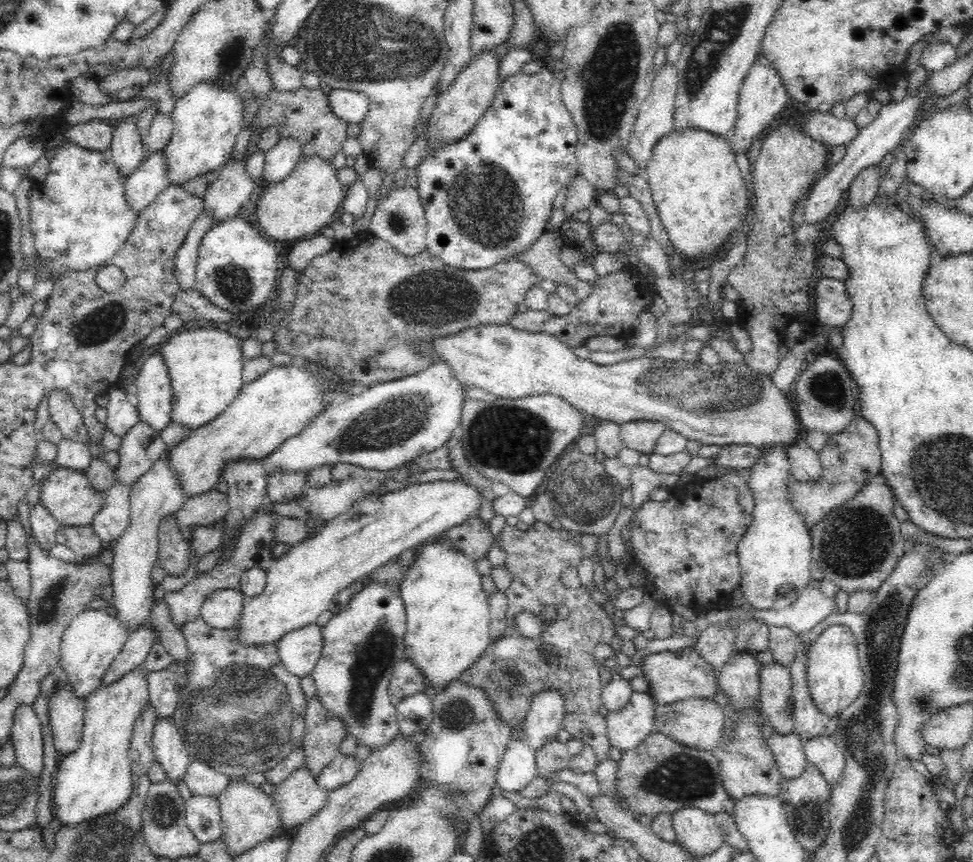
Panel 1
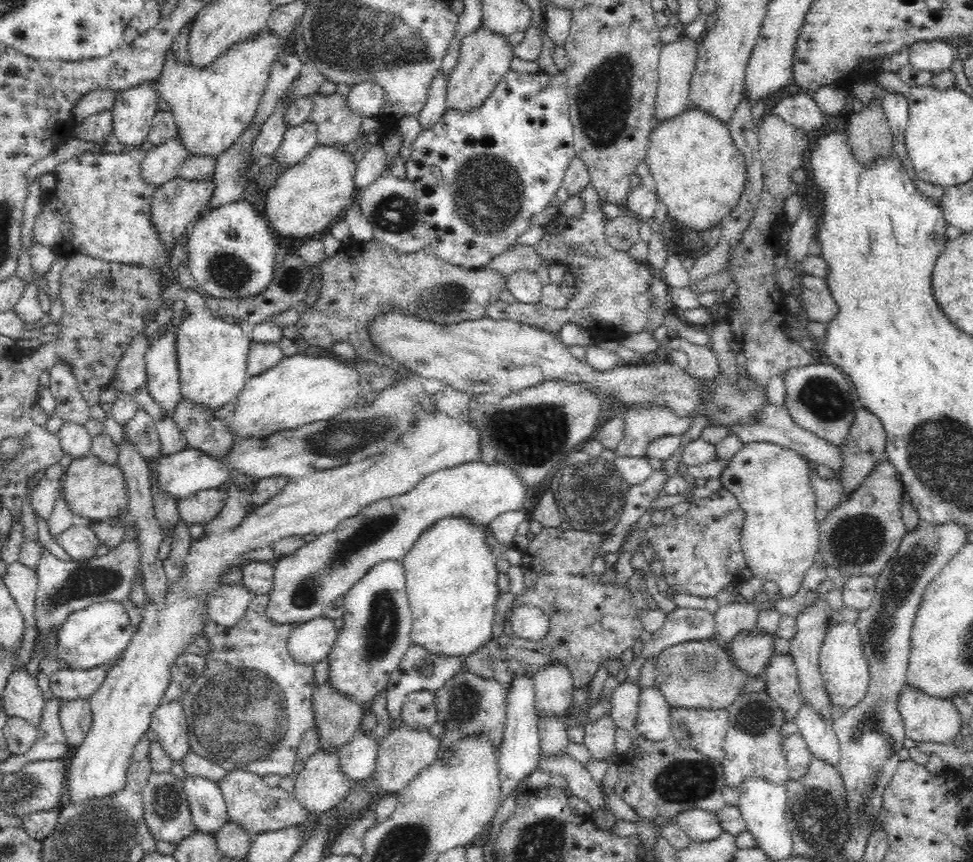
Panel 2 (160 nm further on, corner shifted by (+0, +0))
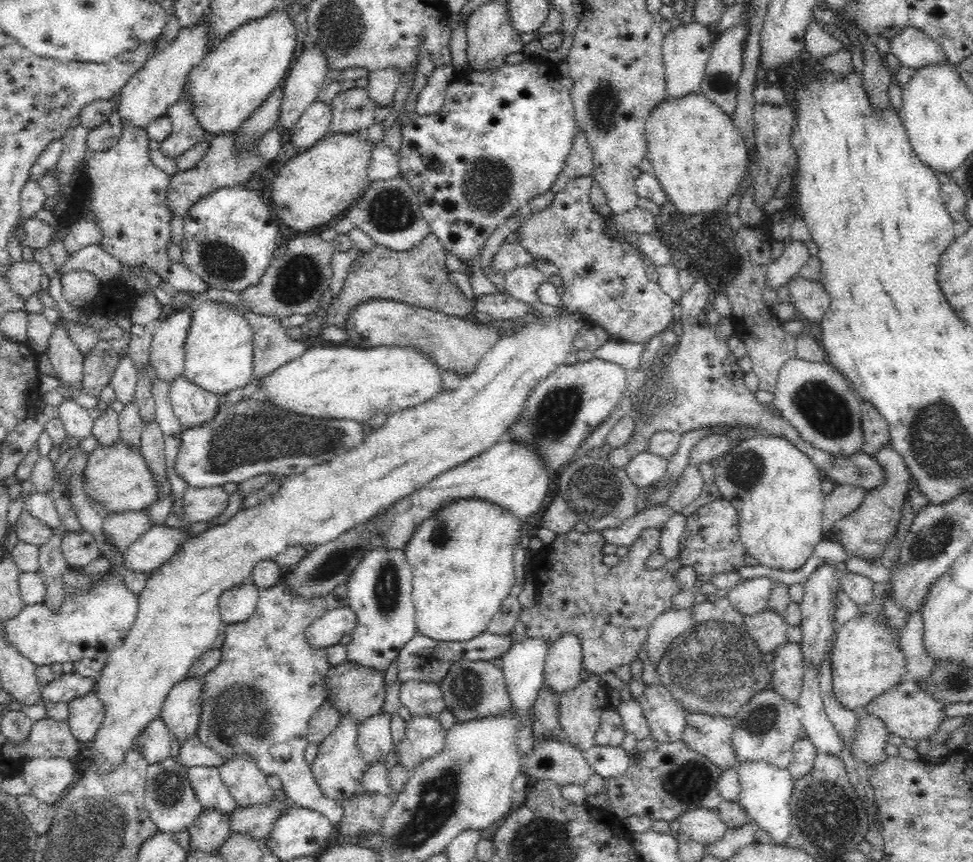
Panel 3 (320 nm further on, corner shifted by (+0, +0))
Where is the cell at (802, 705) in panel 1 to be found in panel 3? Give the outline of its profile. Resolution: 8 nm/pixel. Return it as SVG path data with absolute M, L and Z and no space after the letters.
M824 562L817 566L814 571L809 575L808 580L803 584L804 596L800 603L801 606L801 627L802 627L802 654L805 662L811 662L815 666L819 666L824 658L824 652L828 648L830 636L837 628L834 620L835 616L835 603L837 593L841 590L839 578L842 574L840 569L837 568L837 563Z

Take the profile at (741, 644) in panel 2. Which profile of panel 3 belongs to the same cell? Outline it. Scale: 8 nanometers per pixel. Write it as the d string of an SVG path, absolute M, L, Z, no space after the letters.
M771 608L762 610L760 614L745 616L742 623L764 653L774 652L788 640L789 624L781 612L774 612Z

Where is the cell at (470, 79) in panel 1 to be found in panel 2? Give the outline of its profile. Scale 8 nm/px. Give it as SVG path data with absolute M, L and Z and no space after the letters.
M480 24L475 32L462 40L458 62L447 76L446 109L470 111L479 108L511 69L510 61L514 56L514 47L509 44L506 37Z

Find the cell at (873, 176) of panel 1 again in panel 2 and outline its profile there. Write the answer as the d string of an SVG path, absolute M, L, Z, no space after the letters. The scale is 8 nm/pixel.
M874 96L860 112L854 112L847 124L849 145L860 162L870 162L876 156L890 154L893 134L889 127L882 96Z

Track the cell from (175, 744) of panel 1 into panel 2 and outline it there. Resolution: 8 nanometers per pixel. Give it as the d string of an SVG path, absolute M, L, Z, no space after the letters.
M180 698L162 702L153 712L150 729L168 756L174 760L184 758L191 750L188 739L187 716Z

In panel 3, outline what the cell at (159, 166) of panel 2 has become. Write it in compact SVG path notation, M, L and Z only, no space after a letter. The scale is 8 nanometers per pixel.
M184 93L178 102L170 106L167 115L173 129L170 136L162 142L160 150L168 156L175 159L197 142L208 142L212 138L194 117L194 105L187 94Z

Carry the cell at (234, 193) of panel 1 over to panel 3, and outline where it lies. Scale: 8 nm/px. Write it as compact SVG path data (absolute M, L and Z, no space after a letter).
M318 45L298 52L282 82L282 103L275 124L278 130L287 135L302 114L317 102L317 94L326 83L329 72L326 55Z

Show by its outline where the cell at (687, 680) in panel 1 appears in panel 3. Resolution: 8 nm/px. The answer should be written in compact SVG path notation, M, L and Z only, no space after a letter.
M704 620L693 624L670 643L656 663L657 673L660 684L671 692L674 700L688 713L733 718L750 698L771 684L772 664L763 661L763 654L743 623L736 625L719 620Z

